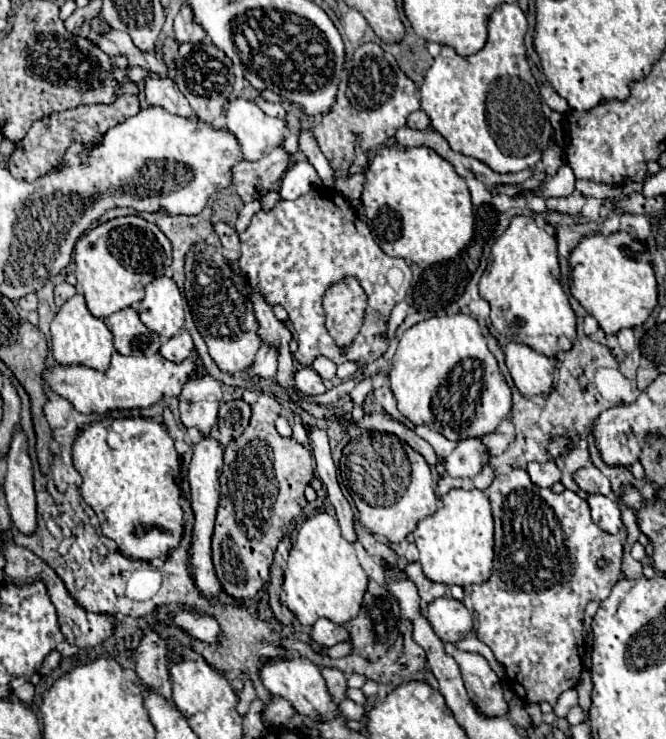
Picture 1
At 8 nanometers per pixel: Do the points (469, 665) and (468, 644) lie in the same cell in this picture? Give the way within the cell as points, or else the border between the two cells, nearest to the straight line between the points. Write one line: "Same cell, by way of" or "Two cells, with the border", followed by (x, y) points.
Two cells, with the border (454, 644), (461, 651), (483, 655), (489, 662), (491, 669), (497, 674), (497, 677), (504, 683)

